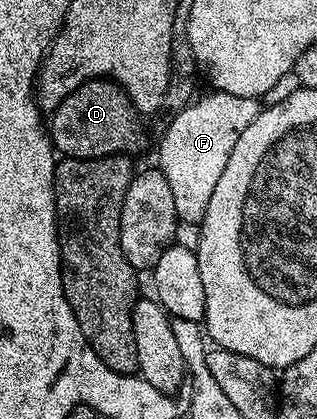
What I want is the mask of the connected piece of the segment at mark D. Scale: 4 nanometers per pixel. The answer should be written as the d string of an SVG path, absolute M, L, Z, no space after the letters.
M100 78L71 90L47 120L54 149L70 160L98 160L104 156L133 154L141 144L142 117L116 81Z

